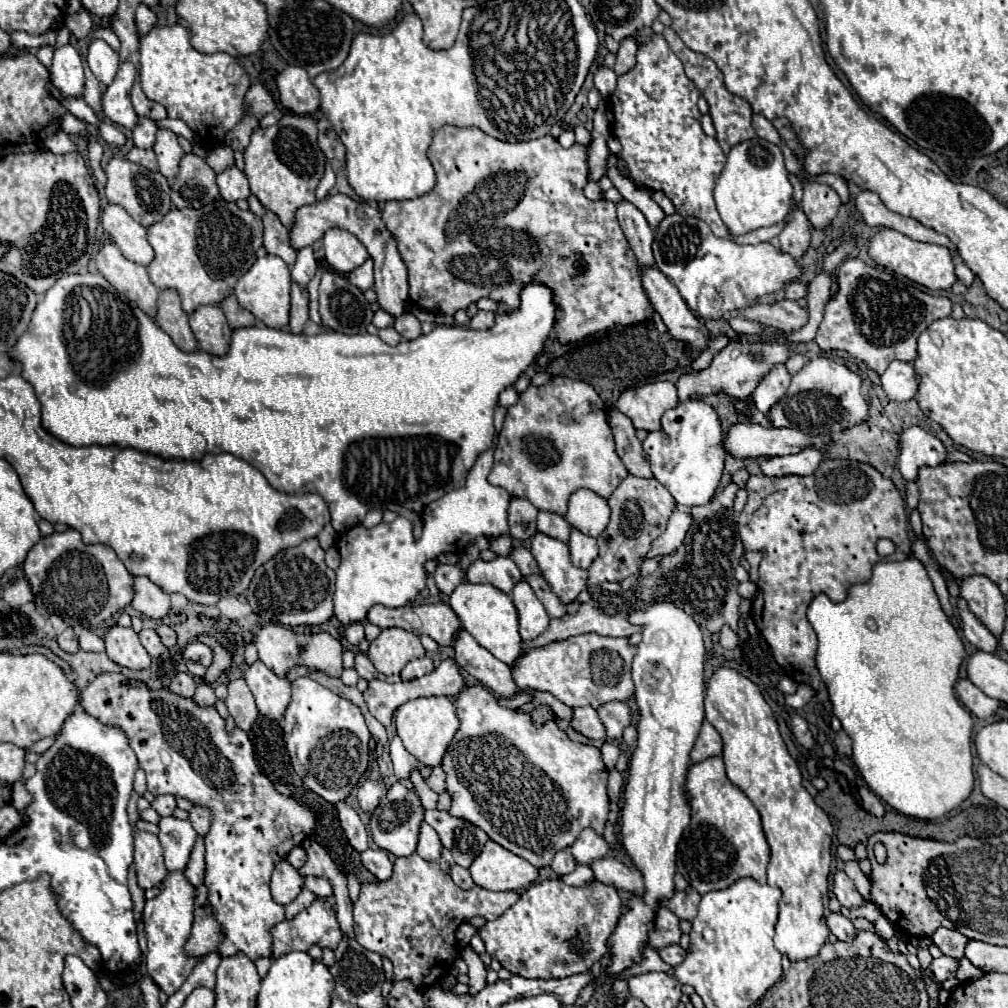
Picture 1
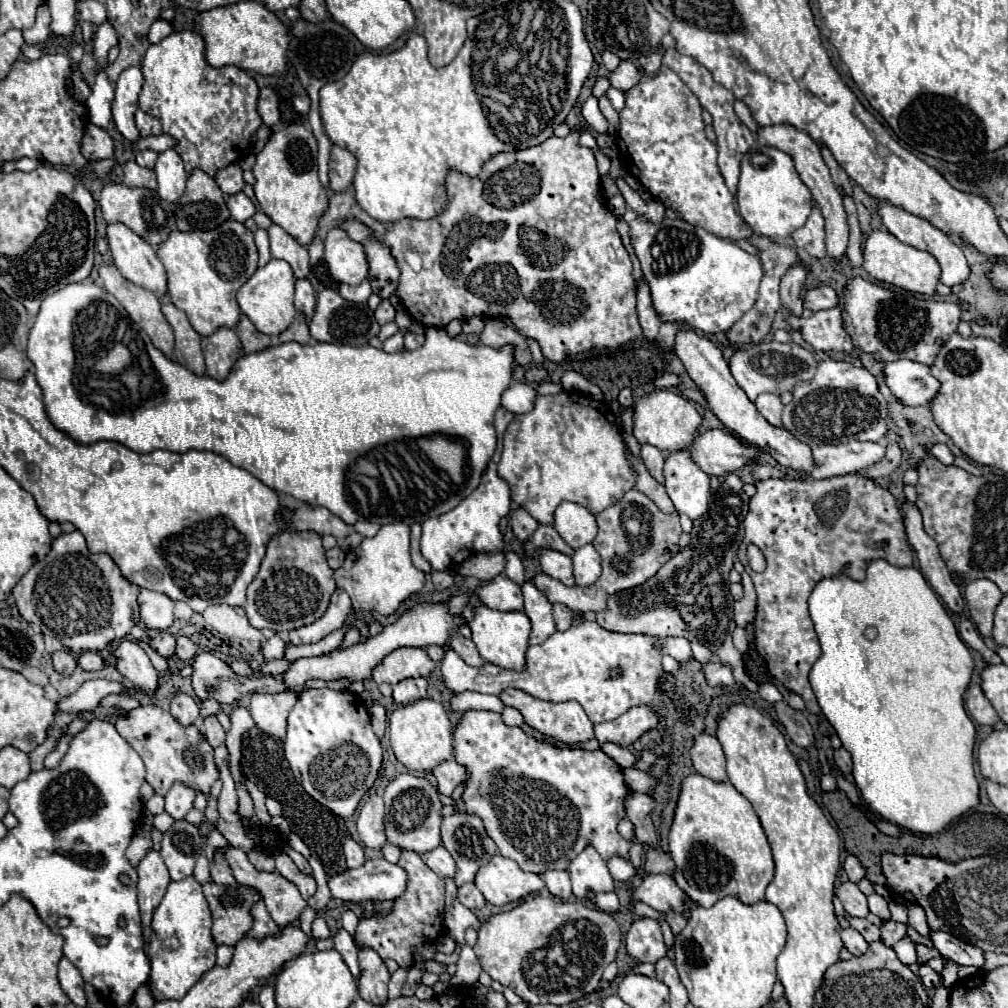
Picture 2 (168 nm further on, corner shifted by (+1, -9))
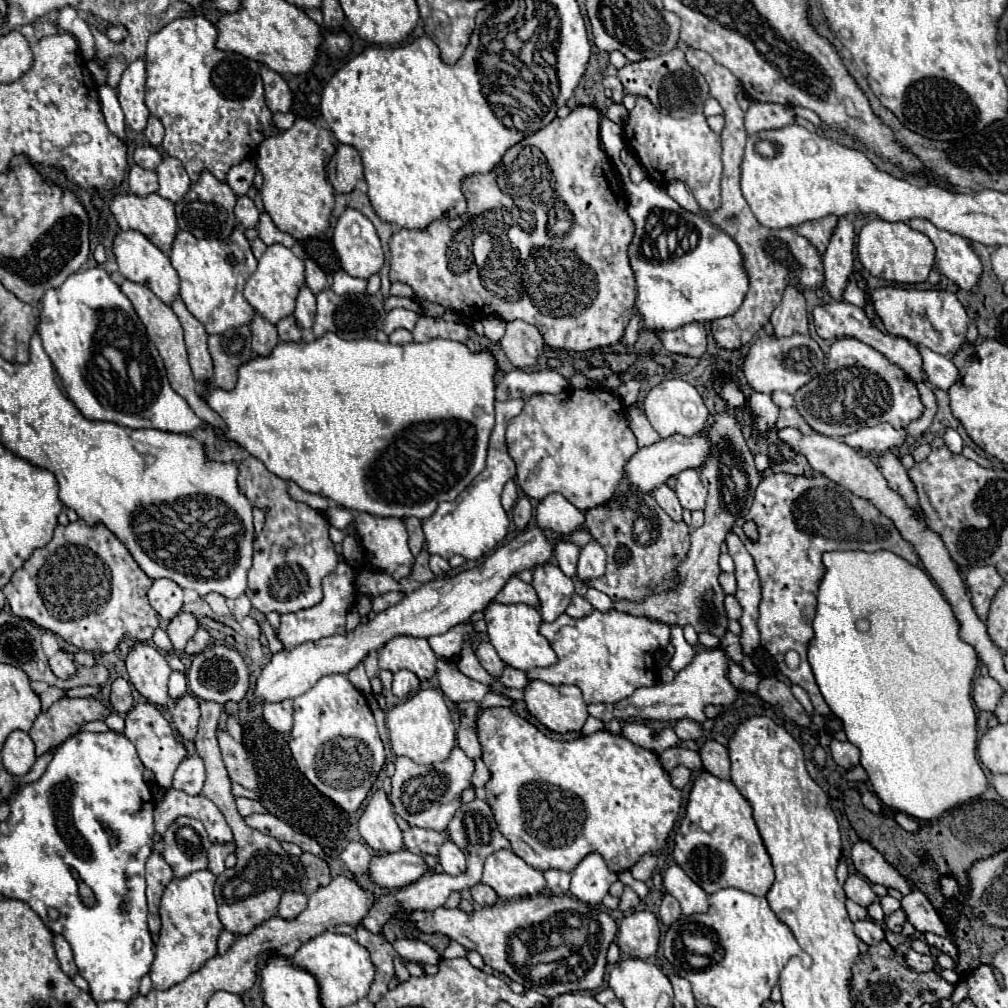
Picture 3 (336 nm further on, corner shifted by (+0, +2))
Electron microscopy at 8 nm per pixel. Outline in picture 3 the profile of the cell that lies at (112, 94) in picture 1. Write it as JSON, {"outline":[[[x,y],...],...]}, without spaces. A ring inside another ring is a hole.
{"outline":[[[136,59],[126,67],[118,85],[118,101],[122,105],[126,125],[134,131],[144,131],[148,119],[148,109],[144,105],[144,85],[146,65],[142,59]]]}

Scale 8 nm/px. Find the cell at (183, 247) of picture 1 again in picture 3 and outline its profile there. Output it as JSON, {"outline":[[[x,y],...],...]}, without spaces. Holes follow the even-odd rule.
{"outline":[[[240,223],[234,227],[232,235],[224,241],[220,241],[220,239],[196,239],[188,231],[178,231],[176,239],[174,239],[174,245],[172,245],[172,251],[170,251],[170,261],[172,261],[172,267],[176,269],[176,273],[180,277],[180,297],[182,297],[182,301],[186,303],[188,311],[206,327],[208,333],[222,333],[230,327],[250,323],[250,319],[254,317],[254,309],[244,299],[242,289],[244,289],[246,279],[256,269],[256,257],[252,255],[250,241],[246,239],[244,227]]]}

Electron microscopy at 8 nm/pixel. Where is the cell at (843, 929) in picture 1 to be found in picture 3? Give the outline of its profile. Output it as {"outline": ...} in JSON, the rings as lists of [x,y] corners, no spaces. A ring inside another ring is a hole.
{"outline":[[[856,921],[852,927],[854,927],[856,937],[864,941],[866,945],[874,945],[884,939],[884,929],[874,921]]]}

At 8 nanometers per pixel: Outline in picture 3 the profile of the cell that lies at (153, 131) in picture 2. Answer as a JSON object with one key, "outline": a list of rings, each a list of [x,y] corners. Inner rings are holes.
{"outline":[[[148,117],[148,125],[146,125],[146,129],[144,129],[144,137],[146,137],[146,141],[148,141],[150,145],[154,145],[154,147],[158,147],[158,145],[162,143],[164,127],[162,127],[160,119]]]}

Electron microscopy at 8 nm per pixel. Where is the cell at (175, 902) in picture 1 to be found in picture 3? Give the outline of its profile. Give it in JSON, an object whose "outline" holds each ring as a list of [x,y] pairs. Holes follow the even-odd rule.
{"outline":[[[204,869],[182,879],[174,877],[166,885],[160,901],[162,929],[156,941],[156,957],[150,969],[154,989],[170,989],[182,983],[190,973],[198,971],[210,957],[216,955],[216,939],[224,927],[216,915],[214,881],[216,877]]]}

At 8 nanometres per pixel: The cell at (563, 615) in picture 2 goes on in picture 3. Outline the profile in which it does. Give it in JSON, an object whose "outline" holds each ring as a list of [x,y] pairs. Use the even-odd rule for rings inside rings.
{"outline":[[[572,595],[572,601],[570,601],[570,605],[568,605],[568,609],[566,609],[566,613],[570,615],[570,617],[584,617],[584,615],[588,615],[588,613],[592,613],[594,611],[594,607],[584,599],[584,597],[580,597],[580,595]]]}

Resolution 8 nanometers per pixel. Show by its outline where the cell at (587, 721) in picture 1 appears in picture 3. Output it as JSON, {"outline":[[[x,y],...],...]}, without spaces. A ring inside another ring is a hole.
{"outline":[[[528,681],[524,687],[528,711],[550,731],[580,731],[588,719],[586,703],[576,685],[548,685],[544,681]]]}

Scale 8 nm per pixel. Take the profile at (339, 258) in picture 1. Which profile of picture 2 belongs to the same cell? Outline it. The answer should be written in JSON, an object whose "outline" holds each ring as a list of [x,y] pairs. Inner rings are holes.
{"outline":[[[343,228],[329,230],[325,238],[325,262],[331,276],[349,286],[359,286],[369,274],[363,246],[351,240]]]}

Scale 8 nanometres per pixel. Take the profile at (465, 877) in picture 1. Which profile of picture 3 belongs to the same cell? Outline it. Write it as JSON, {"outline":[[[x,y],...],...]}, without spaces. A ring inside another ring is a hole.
{"outline":[[[476,883],[476,885],[470,889],[470,895],[472,895],[472,899],[474,899],[478,905],[482,905],[482,907],[494,905],[494,903],[498,901],[496,891],[494,891],[492,887],[484,885],[484,883]]]}

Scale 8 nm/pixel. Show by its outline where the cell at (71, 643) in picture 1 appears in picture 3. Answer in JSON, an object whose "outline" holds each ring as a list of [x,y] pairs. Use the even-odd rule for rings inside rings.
{"outline":[[[58,651],[48,661],[50,661],[50,669],[60,679],[68,679],[68,677],[72,677],[76,673],[76,663],[74,663],[72,655],[66,653],[66,651]]]}

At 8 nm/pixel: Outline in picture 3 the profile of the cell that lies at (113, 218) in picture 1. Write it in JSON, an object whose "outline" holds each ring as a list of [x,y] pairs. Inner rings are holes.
{"outline":[[[120,231],[118,235],[114,235],[114,245],[112,251],[116,255],[116,263],[120,273],[140,285],[150,287],[164,303],[172,303],[178,297],[178,275],[168,259],[166,253],[162,253],[150,239],[146,239],[142,233],[138,231]]]}

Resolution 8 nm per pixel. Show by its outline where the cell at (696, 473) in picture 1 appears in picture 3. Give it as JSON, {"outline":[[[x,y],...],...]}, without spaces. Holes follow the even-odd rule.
{"outline":[[[684,469],[676,475],[676,495],[684,509],[704,509],[708,489],[700,481],[700,475],[696,469]]]}

